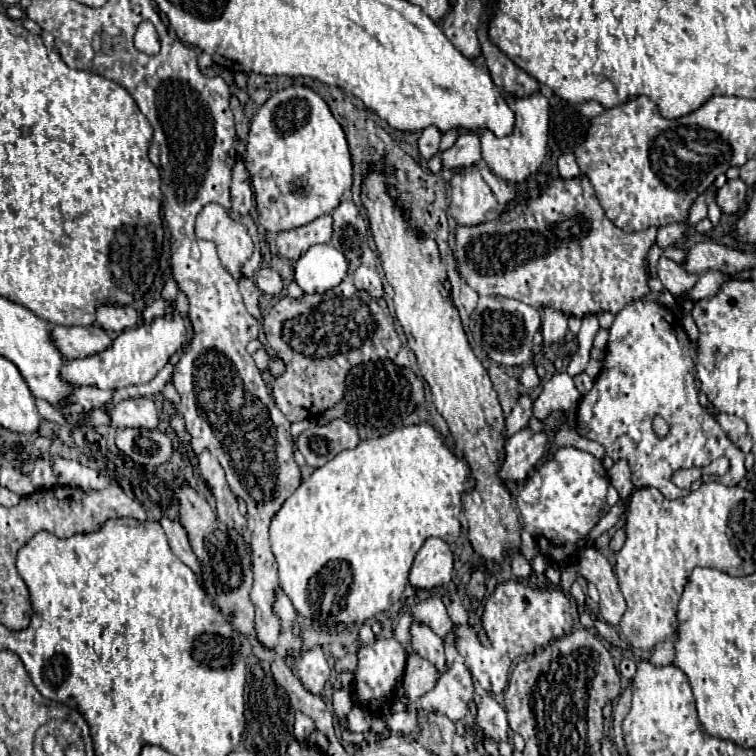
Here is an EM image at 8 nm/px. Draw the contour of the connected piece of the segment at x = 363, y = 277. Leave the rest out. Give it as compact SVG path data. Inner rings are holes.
M360 266L360 268L352 274L352 280L354 280L354 286L356 286L358 290L364 290L364 292L368 292L368 294L374 296L374 298L380 298L380 296L384 294L380 274L378 274L376 268L372 268L372 266Z

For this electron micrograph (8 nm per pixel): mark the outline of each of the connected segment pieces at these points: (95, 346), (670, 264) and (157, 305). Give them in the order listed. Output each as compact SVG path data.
M54 326L52 340L66 358L88 358L90 354L102 354L102 350L106 350L112 342L100 326Z
M660 258L656 266L656 274L662 280L664 288L674 298L682 298L694 286L694 280L696 280L694 274L686 274L686 270L682 270L682 266L670 258Z
M157 299L153 303L149 304L141 313L143 322L163 316L168 306L174 305L166 302L162 299Z

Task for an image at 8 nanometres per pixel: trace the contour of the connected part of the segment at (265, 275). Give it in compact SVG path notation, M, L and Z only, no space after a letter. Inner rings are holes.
M262 268L258 272L258 276L256 276L256 284L264 294L270 294L270 296L278 296L282 292L282 288L284 288L280 274L276 270L272 270L272 268Z

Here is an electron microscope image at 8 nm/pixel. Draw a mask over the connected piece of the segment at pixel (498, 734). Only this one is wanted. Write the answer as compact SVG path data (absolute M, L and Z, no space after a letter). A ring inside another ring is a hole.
M486 694L482 696L482 702L478 706L478 716L476 716L478 726L484 730L484 736L494 740L494 742L506 742L508 740L508 720L504 708L494 700L494 696Z

